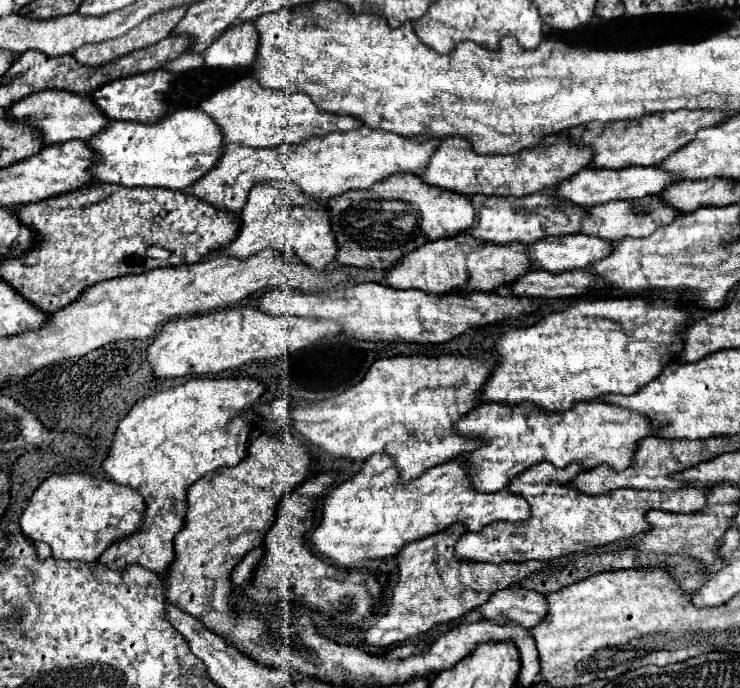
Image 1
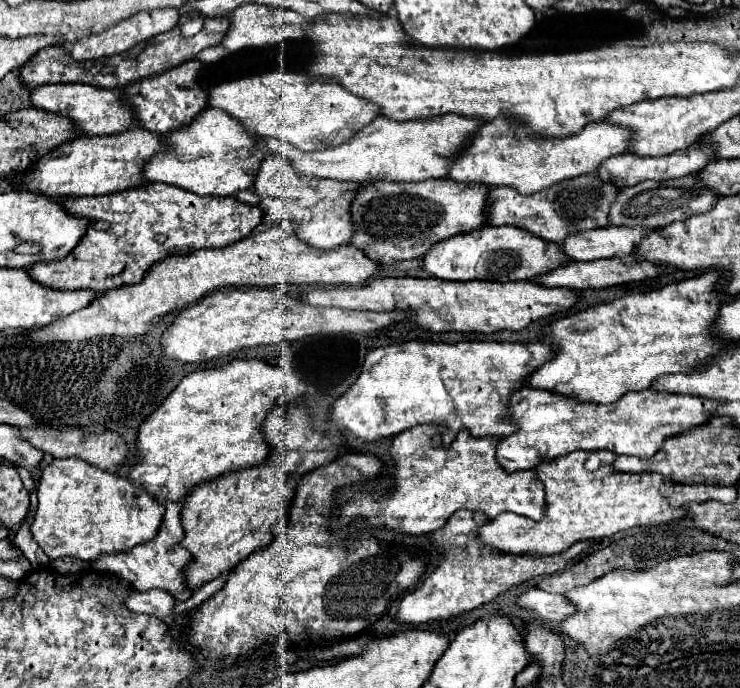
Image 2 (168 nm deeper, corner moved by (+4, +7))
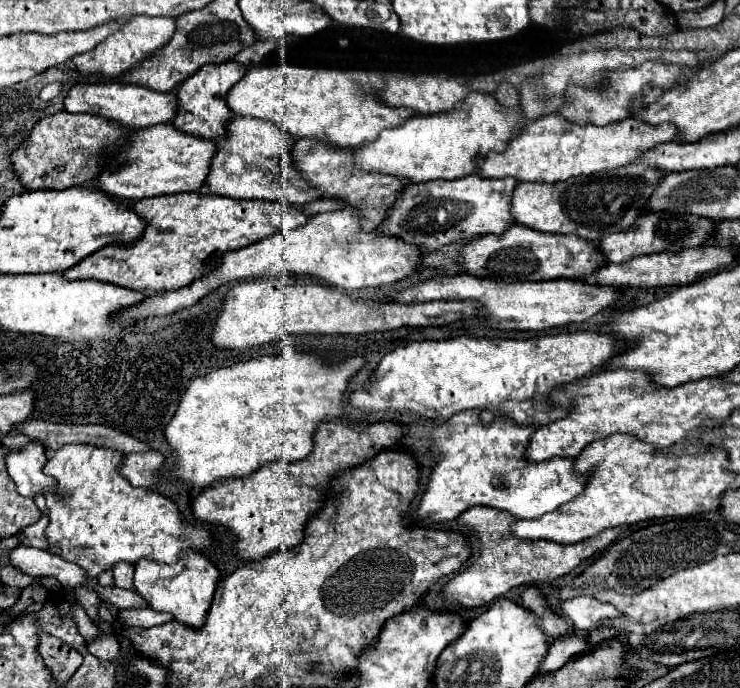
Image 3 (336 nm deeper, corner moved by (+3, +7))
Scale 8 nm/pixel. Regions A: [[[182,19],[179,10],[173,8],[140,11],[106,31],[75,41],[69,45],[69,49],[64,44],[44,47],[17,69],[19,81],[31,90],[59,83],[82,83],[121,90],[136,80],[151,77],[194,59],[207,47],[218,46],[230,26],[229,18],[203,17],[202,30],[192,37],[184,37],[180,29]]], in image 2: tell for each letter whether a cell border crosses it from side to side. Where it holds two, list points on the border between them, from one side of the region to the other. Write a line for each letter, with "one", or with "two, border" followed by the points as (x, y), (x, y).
A: two, border (179, 23), (122, 52), (100, 58), (76, 60), (69, 54), (69, 49)

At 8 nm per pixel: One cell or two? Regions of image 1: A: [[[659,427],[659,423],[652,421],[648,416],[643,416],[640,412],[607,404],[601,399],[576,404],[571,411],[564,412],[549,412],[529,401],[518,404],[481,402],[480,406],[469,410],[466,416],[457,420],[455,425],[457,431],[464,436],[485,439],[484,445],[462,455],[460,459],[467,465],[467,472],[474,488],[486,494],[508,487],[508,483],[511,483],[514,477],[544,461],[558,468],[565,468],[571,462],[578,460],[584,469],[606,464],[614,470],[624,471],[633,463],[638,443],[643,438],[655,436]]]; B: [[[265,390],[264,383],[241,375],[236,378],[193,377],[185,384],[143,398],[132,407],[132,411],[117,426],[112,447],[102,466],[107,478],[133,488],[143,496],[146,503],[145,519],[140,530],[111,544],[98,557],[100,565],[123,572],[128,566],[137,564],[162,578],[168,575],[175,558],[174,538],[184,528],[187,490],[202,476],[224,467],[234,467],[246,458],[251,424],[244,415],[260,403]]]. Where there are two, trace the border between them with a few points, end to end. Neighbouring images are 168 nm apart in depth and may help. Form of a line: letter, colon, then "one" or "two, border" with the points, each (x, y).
A: one
B: one

